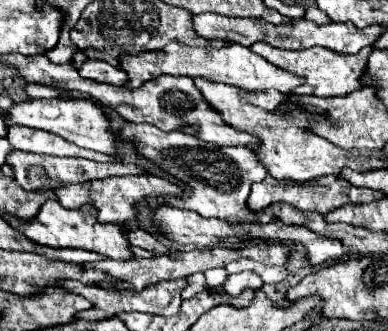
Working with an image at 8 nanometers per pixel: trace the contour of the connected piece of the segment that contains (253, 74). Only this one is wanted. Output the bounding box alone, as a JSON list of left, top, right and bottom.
[122,42,304,96]

